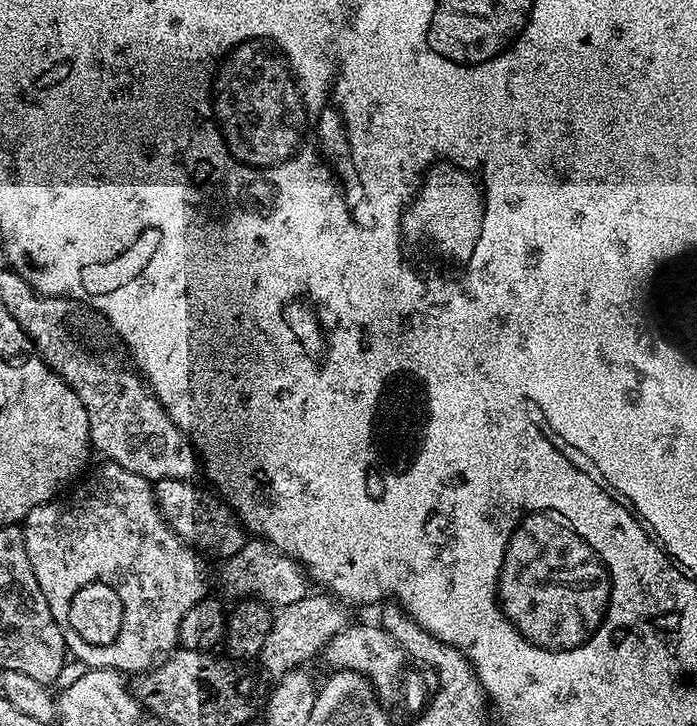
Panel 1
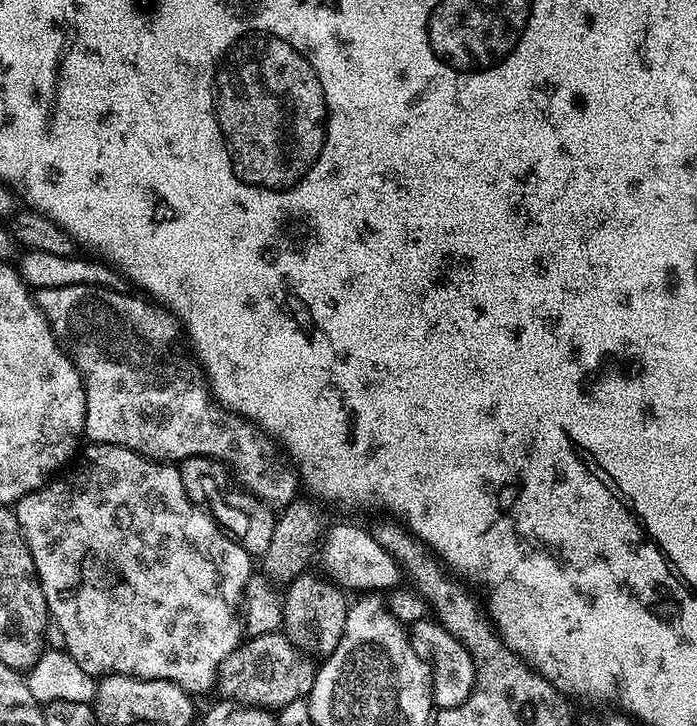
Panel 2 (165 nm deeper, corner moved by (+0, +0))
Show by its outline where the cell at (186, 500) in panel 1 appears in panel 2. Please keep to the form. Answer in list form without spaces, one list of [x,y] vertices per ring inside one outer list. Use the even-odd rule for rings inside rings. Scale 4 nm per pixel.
[[[191,456],[179,461],[178,467],[182,486],[186,486],[186,494],[192,503],[211,512],[217,524],[230,534],[231,539],[237,540],[249,556],[263,557],[266,546],[270,546],[270,538],[274,538],[277,513],[243,488],[234,486],[228,469],[218,460],[211,460],[208,456]]]

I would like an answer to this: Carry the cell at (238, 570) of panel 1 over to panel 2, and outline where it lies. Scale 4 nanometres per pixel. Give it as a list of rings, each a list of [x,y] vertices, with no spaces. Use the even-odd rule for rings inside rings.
[[[338,524],[324,536],[326,548],[319,553],[323,575],[345,591],[382,592],[395,587],[402,573],[396,560],[379,546],[369,529],[354,524]]]

